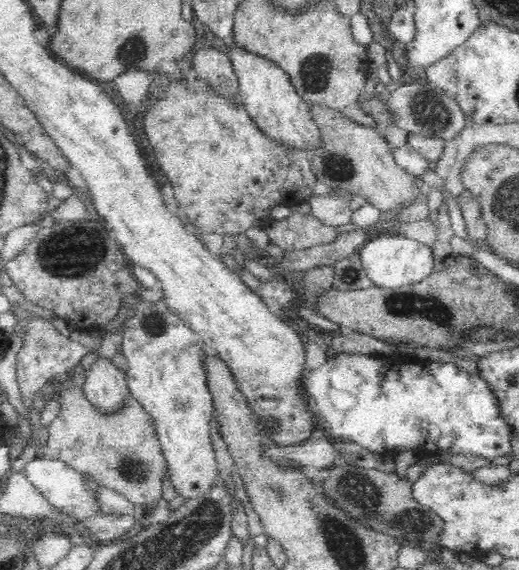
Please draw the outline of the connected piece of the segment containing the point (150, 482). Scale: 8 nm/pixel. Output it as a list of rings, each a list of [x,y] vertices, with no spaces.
[[[73,377],[72,380],[64,380],[62,384],[54,379],[46,386],[50,400],[56,389],[60,388],[58,398],[62,409],[50,423],[48,450],[43,458],[64,462],[85,479],[92,479],[99,486],[123,494],[135,505],[160,500],[162,484],[164,481],[172,482],[172,479],[152,415],[148,415],[148,411],[132,397],[130,390],[120,411],[102,413],[86,399],[83,385],[78,388]]]

